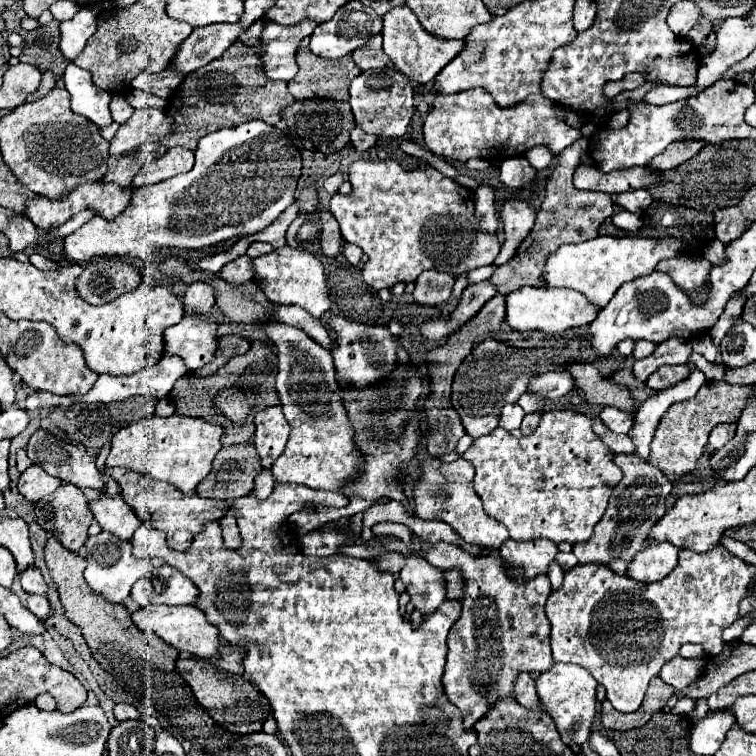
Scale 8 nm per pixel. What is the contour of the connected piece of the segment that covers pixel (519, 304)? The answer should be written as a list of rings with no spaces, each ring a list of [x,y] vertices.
[[[520,287],[506,295],[506,323],[520,331],[542,331],[542,333],[562,333],[570,327],[592,323],[598,315],[600,307],[586,301],[586,297],[574,289],[536,289],[536,287]]]

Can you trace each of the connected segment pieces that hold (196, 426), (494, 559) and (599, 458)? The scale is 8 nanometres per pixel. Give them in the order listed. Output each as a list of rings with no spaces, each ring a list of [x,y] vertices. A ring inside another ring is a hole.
[[[152,415],[122,427],[112,437],[112,449],[106,459],[106,467],[134,469],[140,475],[168,481],[182,493],[192,493],[196,485],[210,473],[212,459],[222,447],[222,433],[224,429],[220,425],[212,425],[204,419],[186,415],[172,415],[162,419]]]
[[[414,535],[414,541],[420,543],[424,559],[440,569],[460,569],[464,573],[464,599],[462,599],[462,615],[454,623],[448,635],[448,661],[446,671],[442,675],[442,685],[446,691],[446,697],[462,711],[464,727],[472,729],[472,725],[486,715],[486,711],[500,699],[514,697],[512,683],[520,671],[546,671],[552,665],[552,651],[550,651],[550,621],[546,617],[544,605],[550,595],[550,581],[546,575],[538,575],[530,579],[524,585],[512,583],[512,579],[506,577],[500,555],[492,553],[492,557],[472,557],[470,553],[462,551],[460,547],[452,543],[438,541],[436,545],[428,545],[422,537]]]
[[[554,409],[542,413],[542,421],[528,437],[514,437],[512,433],[496,427],[490,435],[474,439],[470,449],[462,453],[476,469],[474,489],[484,503],[484,511],[504,523],[512,539],[532,541],[550,539],[554,543],[580,543],[588,541],[594,525],[602,519],[614,485],[622,479],[620,467],[614,465],[614,453],[606,449],[604,441],[594,433],[590,417],[576,409]]]

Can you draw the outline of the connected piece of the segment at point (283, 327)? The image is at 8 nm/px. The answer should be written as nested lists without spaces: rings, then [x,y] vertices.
[[[264,321],[260,329],[274,341],[278,349],[276,389],[286,421],[290,425],[290,439],[284,453],[274,461],[272,473],[276,481],[298,483],[310,489],[342,493],[348,481],[360,473],[364,455],[354,443],[354,429],[340,397],[342,389],[334,377],[334,363],[328,349],[312,341],[302,329],[278,321]]]

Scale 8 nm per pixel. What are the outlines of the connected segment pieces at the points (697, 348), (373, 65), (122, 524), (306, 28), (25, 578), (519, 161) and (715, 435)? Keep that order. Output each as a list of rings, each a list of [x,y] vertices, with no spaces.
[[[700,335],[690,340],[693,352],[704,356],[710,363],[715,363],[718,348],[712,342],[710,335]]]
[[[372,35],[360,49],[352,53],[352,59],[360,67],[360,71],[386,67],[388,55],[382,51],[382,35]]]
[[[100,493],[100,499],[90,503],[90,511],[94,513],[94,519],[100,523],[102,529],[114,533],[120,539],[132,539],[142,523],[140,517],[124,503],[122,495],[110,499]]]
[[[266,21],[262,31],[264,51],[260,53],[262,67],[270,79],[292,81],[298,73],[296,65],[296,47],[304,37],[310,37],[316,27],[316,21],[300,21],[296,25],[280,25]]]
[[[32,567],[32,569],[24,569],[24,573],[18,575],[20,577],[20,583],[24,587],[26,593],[40,593],[40,595],[46,595],[46,581],[42,579],[42,573],[38,567]]]
[[[510,157],[504,159],[500,165],[500,181],[508,187],[518,189],[534,181],[534,177],[536,177],[536,169],[532,169],[524,157]]]
[[[716,425],[716,429],[712,429],[712,433],[708,437],[708,447],[720,449],[722,445],[726,445],[732,439],[734,431],[736,431],[736,425]]]

